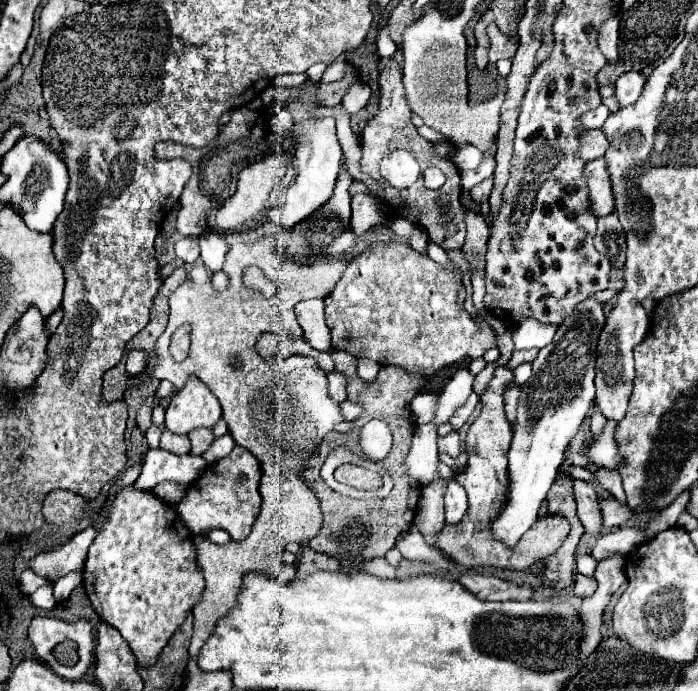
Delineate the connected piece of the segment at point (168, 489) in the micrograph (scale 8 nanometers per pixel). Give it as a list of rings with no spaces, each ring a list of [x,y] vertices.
[[[160,482],[156,484],[154,492],[160,494],[160,498],[166,498],[170,502],[180,502],[186,496],[186,486],[184,484],[176,484],[176,482]]]

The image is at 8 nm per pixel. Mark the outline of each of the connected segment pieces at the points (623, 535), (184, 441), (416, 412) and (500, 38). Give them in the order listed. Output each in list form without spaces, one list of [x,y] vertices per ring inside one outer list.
[[[624,526],[618,528],[616,532],[608,532],[604,534],[596,546],[592,548],[592,556],[600,562],[604,558],[610,558],[614,554],[620,556],[628,556],[636,546],[640,546],[644,542],[644,530],[636,528],[636,526]]]
[[[168,430],[162,434],[160,446],[164,450],[170,450],[172,454],[188,454],[190,452],[190,440],[188,440],[188,436],[178,436],[178,434],[172,434]]]
[[[420,393],[411,402],[411,412],[416,425],[432,422],[436,414],[436,393]]]
[[[490,24],[486,28],[486,34],[490,38],[490,50],[488,50],[488,56],[490,56],[490,62],[498,62],[500,58],[512,58],[516,54],[516,48],[518,48],[518,40],[512,40],[508,36],[504,36],[500,32],[500,28],[496,24]]]

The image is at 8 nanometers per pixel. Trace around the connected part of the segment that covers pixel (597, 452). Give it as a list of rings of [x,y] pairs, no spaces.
[[[608,422],[602,436],[594,438],[586,450],[588,458],[598,466],[598,468],[618,468],[618,450],[616,450],[616,440],[614,440],[614,428],[616,422]]]

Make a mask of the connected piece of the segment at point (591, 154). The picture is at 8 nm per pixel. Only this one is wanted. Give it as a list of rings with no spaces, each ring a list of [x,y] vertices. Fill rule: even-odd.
[[[602,128],[596,130],[588,130],[580,142],[580,158],[584,158],[584,162],[590,162],[592,158],[600,158],[606,154],[608,150],[608,138],[604,134]]]

